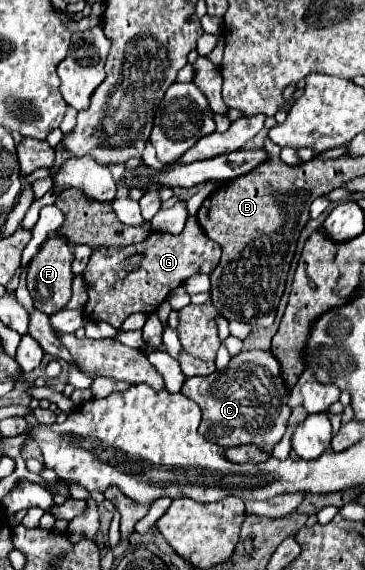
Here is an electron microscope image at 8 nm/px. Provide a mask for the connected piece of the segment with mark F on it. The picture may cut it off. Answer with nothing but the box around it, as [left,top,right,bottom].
[26,233,74,315]

